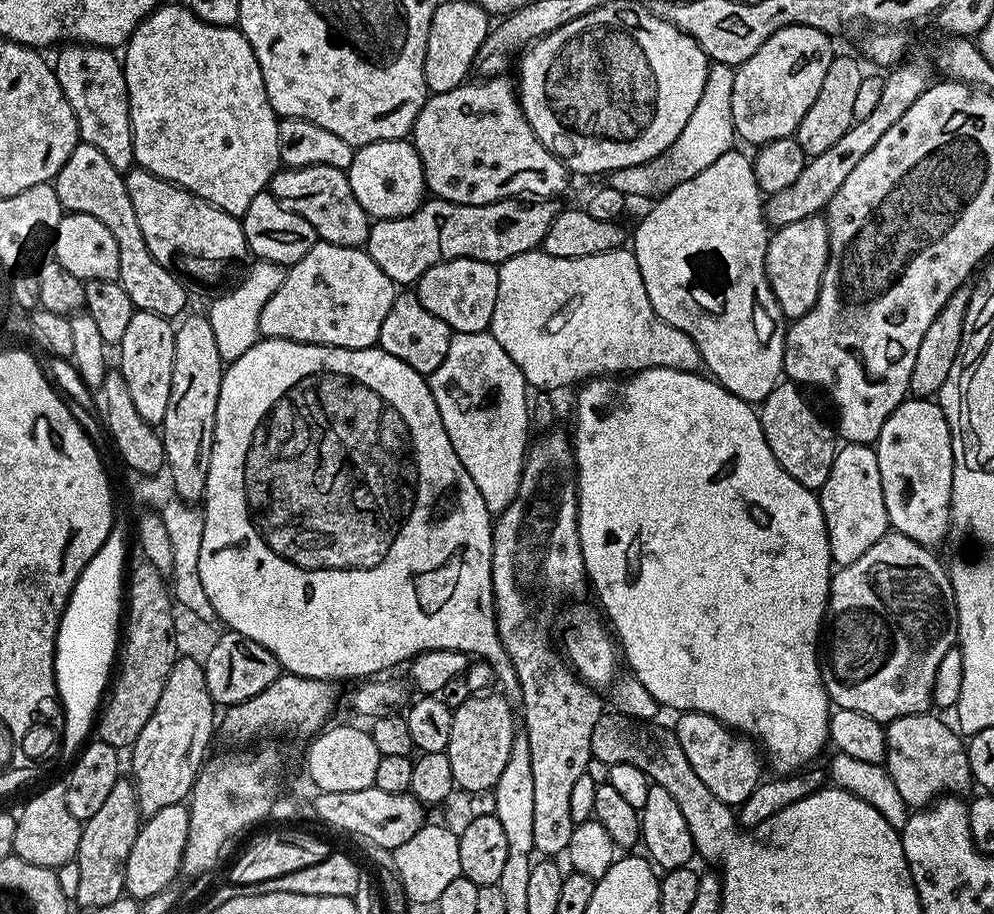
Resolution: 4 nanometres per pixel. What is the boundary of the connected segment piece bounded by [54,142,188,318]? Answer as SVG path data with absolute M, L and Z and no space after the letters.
M77 143L57 174L54 187L64 209L90 214L90 218L98 218L98 222L102 222L102 226L114 234L114 242L118 242L119 282L126 294L130 294L133 309L169 318L179 317L185 311L183 308L188 304L188 292L183 284L185 281L173 269L162 266L154 254L150 254L146 238L142 238L142 229L138 227L138 217L134 214L130 194L126 194L124 177L121 172L114 170L114 166L110 166L110 161L100 151L94 150L94 146L89 144Z

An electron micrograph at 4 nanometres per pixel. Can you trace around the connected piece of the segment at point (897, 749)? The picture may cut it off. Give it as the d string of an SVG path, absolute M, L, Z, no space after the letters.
M916 712L912 716L887 721L884 729L886 769L898 788L898 794L912 810L928 807L937 796L964 794L974 784L968 749L961 733L951 723L948 725L932 715Z

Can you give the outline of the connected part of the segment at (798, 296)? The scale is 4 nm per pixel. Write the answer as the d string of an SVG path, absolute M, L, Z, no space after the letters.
M823 215L802 218L802 222L790 222L769 235L766 274L776 296L776 304L789 321L802 318L814 306L827 261L828 222Z

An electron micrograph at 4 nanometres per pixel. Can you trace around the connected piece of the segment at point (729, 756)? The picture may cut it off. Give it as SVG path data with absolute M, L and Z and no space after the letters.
M682 712L675 718L676 741L686 753L686 762L694 766L694 774L702 778L702 786L706 786L706 790L710 790L710 794L714 794L714 798L718 798L724 804L729 806L743 804L744 799L762 780L762 775L760 776L762 756L757 745L743 735L733 735L721 720L714 719L710 714Z

